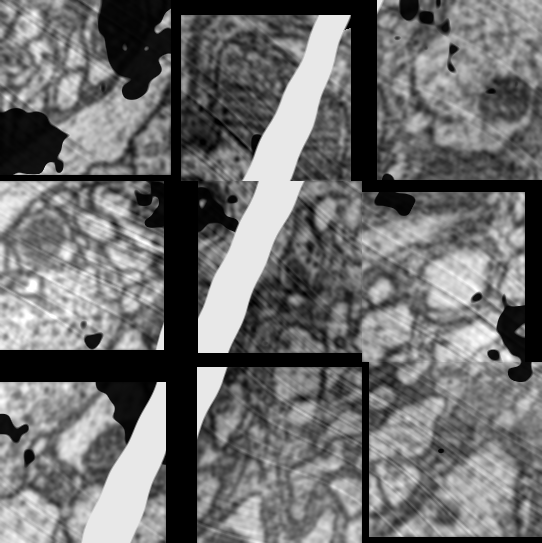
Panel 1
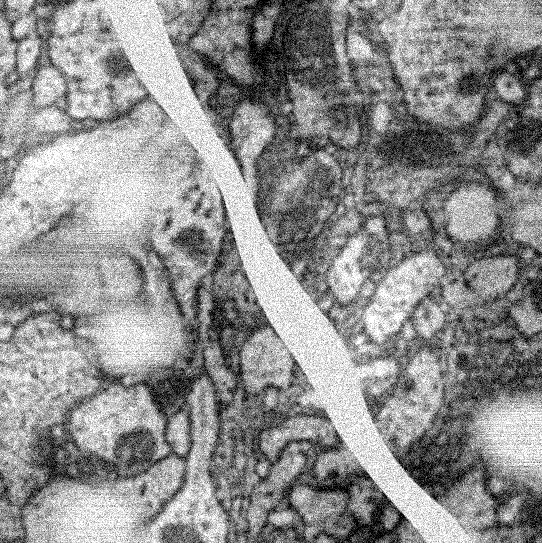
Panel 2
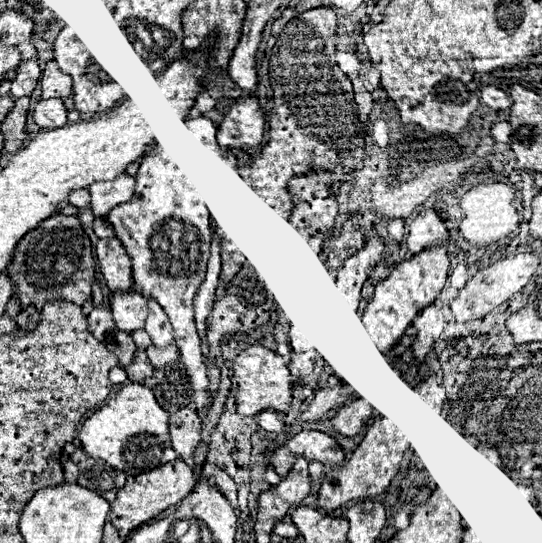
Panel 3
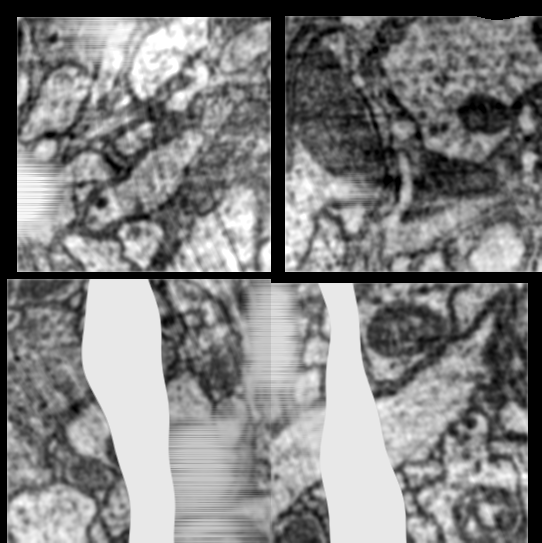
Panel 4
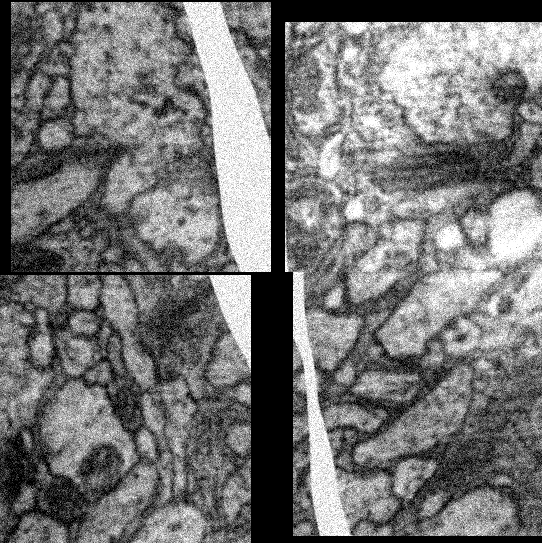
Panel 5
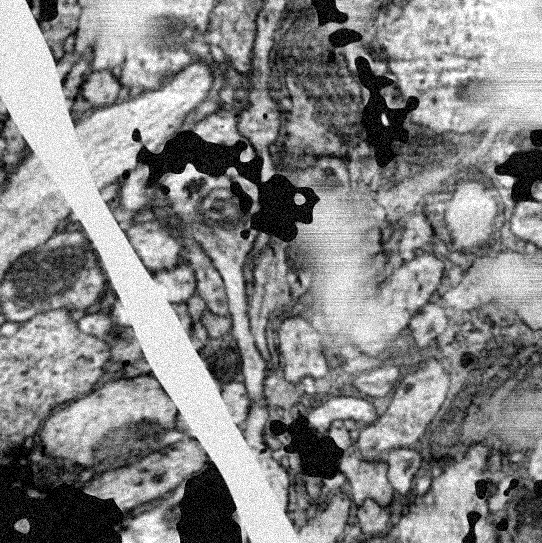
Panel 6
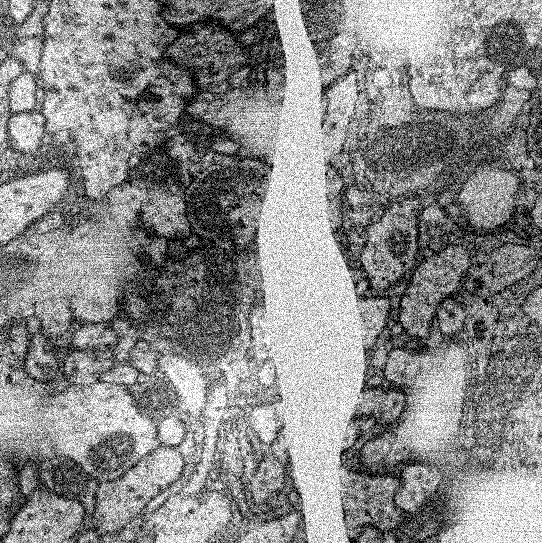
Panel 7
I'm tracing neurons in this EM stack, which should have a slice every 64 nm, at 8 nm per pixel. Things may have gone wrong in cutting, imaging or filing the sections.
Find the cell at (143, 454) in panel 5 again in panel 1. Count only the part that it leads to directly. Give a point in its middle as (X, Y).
(230, 406)

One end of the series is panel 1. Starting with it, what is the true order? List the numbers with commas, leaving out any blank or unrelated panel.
1, 4, 3, 6, 2, 5, 7

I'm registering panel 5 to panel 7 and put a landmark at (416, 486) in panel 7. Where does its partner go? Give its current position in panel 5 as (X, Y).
(414, 473)

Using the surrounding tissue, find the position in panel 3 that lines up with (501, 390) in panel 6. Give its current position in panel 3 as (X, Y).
(493, 404)

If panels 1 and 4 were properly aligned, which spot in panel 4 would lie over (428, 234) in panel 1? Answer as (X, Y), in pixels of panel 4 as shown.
(475, 220)

